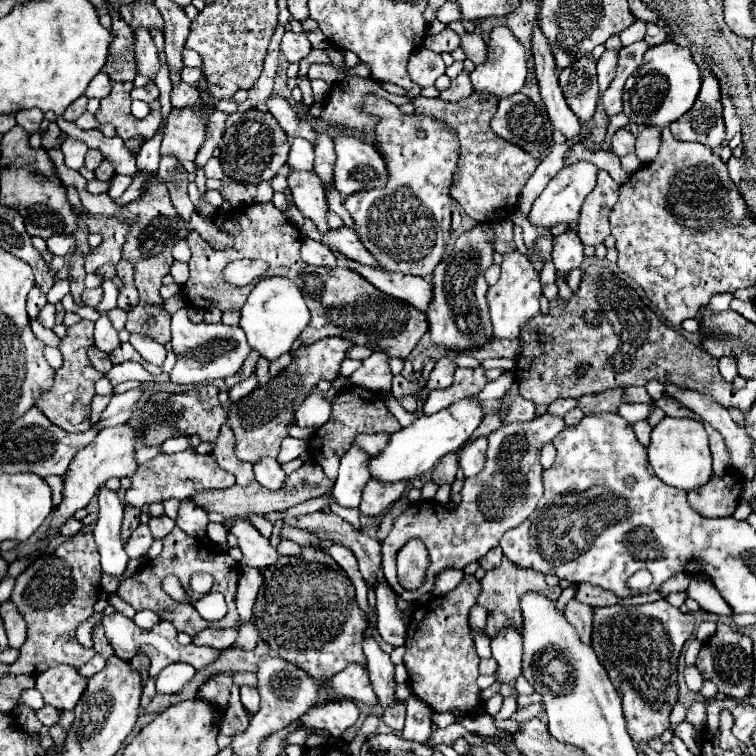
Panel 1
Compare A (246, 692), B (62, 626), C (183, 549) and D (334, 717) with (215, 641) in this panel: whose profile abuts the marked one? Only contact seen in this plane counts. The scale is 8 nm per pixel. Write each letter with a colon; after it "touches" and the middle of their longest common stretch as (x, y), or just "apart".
A: apart
B: apart
C: touches (215, 628)
D: apart

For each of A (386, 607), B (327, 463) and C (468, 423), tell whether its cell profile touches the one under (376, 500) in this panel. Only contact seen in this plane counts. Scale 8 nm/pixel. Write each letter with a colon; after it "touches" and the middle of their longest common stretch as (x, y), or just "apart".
A: apart
B: apart
C: touches (390, 482)

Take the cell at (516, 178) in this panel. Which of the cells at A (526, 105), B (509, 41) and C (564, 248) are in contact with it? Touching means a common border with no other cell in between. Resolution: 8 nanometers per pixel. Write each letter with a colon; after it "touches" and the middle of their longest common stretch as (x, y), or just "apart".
A: touches (509, 141)
B: touches (486, 96)
C: apart

